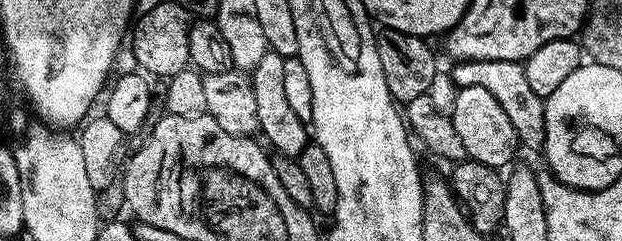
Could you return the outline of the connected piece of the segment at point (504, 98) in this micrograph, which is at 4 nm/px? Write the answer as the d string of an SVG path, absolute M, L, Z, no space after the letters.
M489 60L487 62L457 62L452 67L453 83L459 88L487 88L491 96L499 102L499 108L507 114L507 120L517 133L518 143L523 147L540 151L545 140L545 104L543 99L535 96L527 85L524 65L520 62L507 62L505 60Z

